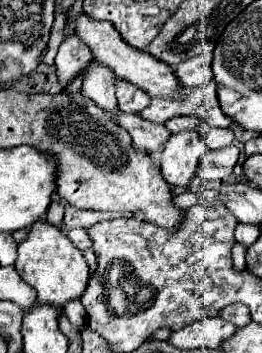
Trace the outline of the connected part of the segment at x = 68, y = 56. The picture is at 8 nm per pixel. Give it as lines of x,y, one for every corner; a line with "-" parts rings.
69,36
55,56
55,74
59,78
59,84
65,88
71,80
75,80
91,56
91,50
81,42
81,38

